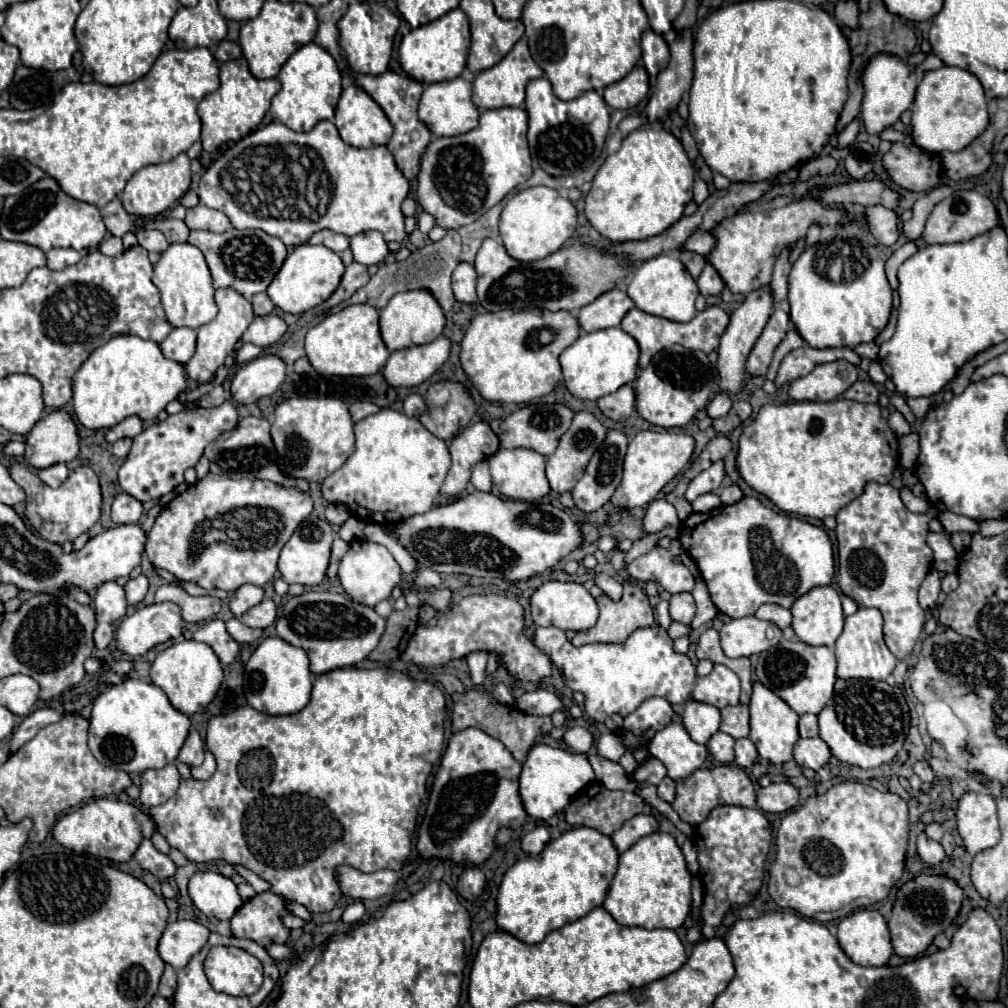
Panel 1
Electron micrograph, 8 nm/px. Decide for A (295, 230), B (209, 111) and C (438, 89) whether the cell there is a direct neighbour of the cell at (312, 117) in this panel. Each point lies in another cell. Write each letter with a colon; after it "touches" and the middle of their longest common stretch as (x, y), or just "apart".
A: touches (301, 131)
B: touches (274, 95)
C: apart

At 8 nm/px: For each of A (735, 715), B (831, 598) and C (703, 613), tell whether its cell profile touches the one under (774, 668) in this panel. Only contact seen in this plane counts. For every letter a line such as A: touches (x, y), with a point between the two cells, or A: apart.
A: apart
B: touches (813, 644)
C: apart

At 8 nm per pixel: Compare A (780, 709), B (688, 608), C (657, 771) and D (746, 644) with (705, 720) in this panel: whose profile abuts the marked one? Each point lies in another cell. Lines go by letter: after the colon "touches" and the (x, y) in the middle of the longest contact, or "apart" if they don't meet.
A: apart
B: apart
C: apart
D: apart

